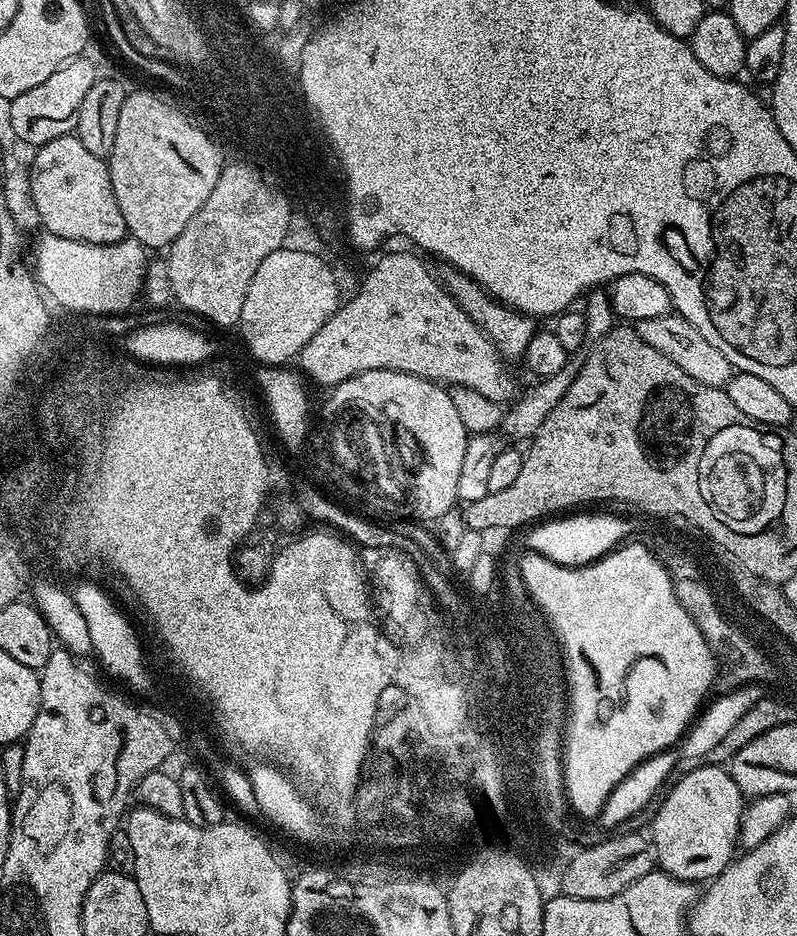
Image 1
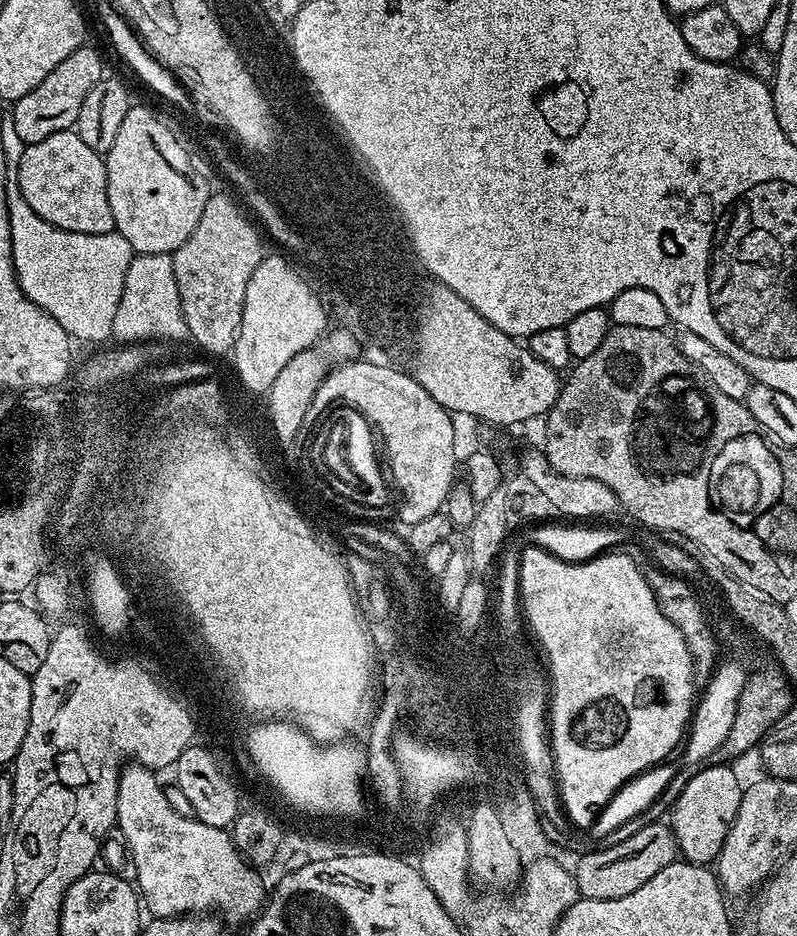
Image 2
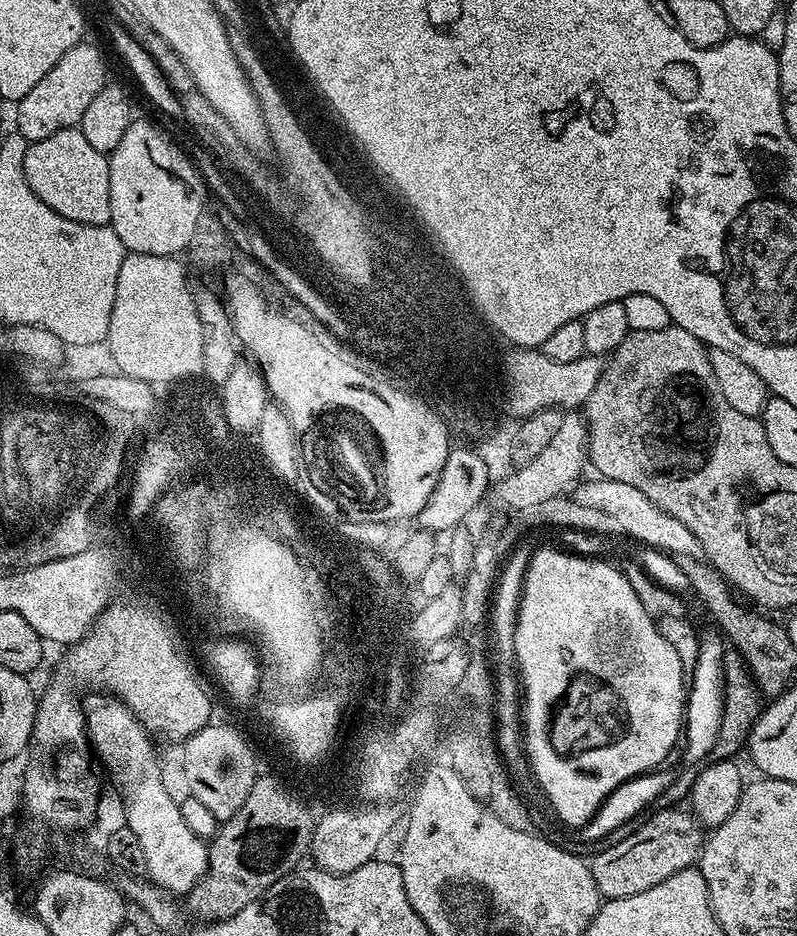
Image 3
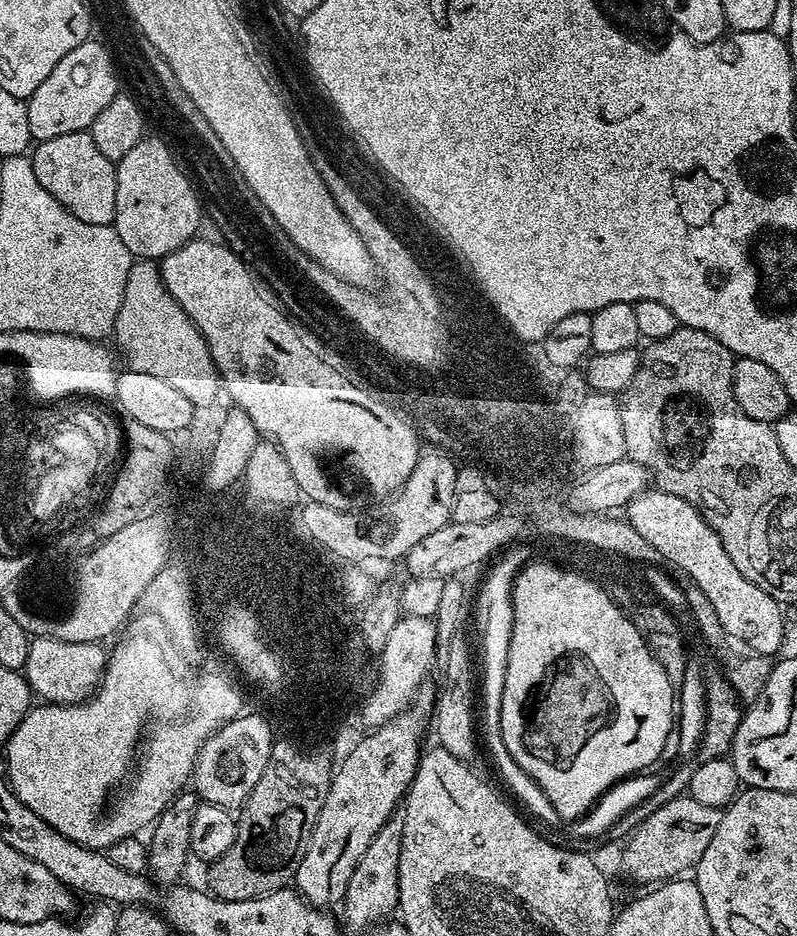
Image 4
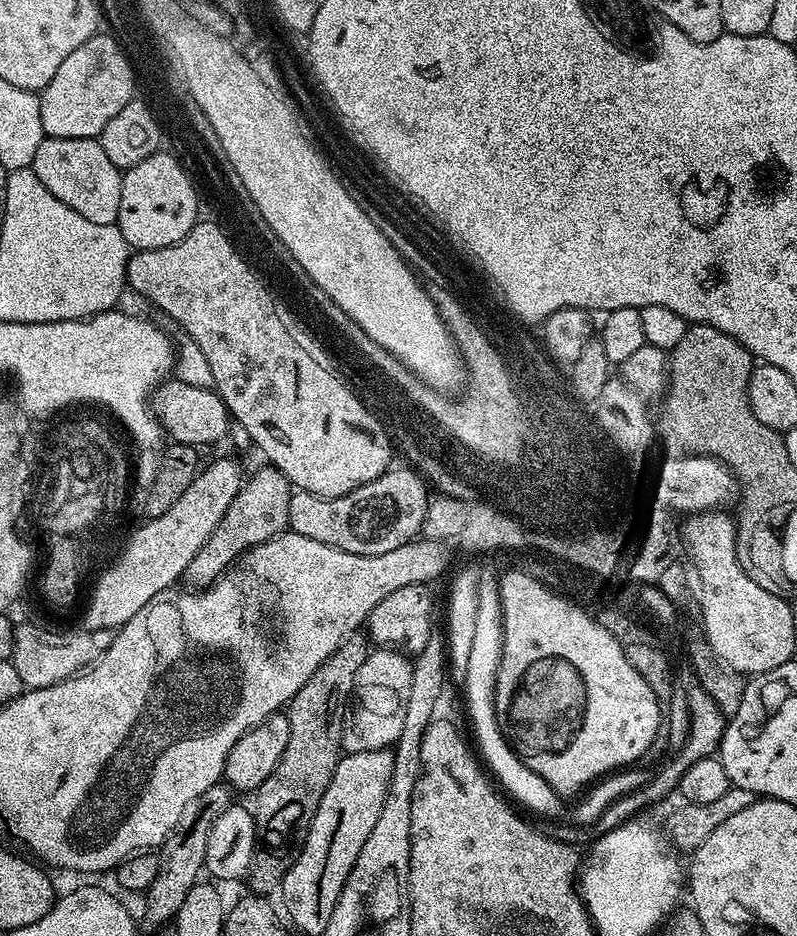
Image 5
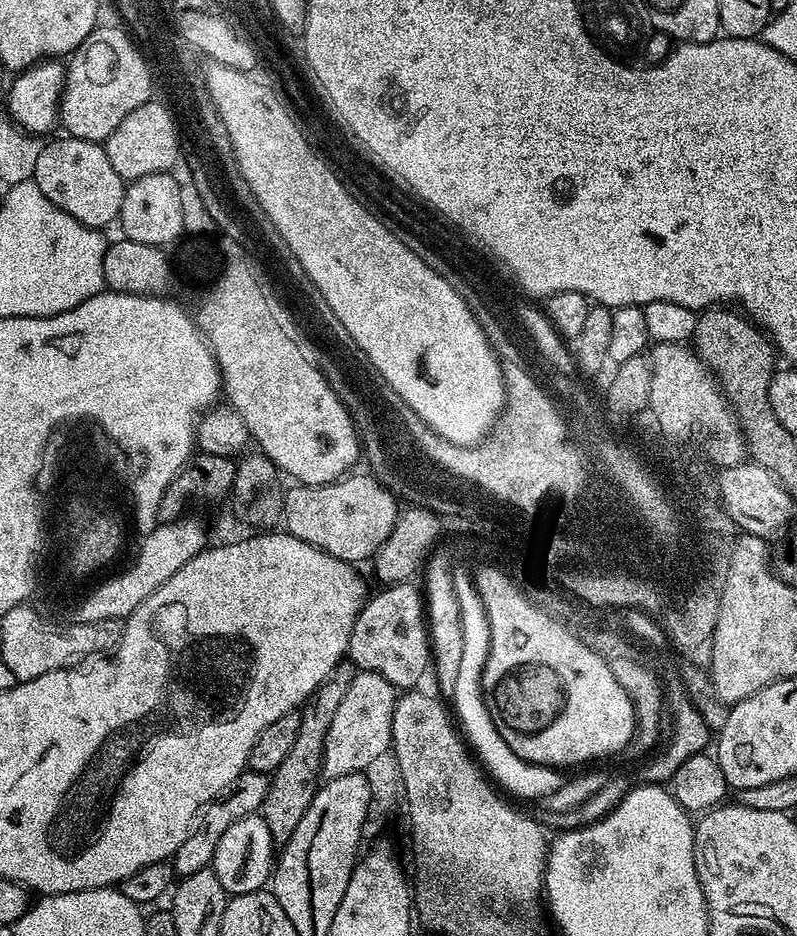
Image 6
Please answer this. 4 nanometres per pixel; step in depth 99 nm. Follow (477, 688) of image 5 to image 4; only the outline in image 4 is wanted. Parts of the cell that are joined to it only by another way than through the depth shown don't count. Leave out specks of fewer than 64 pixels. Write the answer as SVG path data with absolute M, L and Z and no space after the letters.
M500 604L490 606L490 624L488 624L488 636L486 636L486 647L480 650L482 657L482 676L480 672L480 690L482 686L482 702L484 704L484 724L488 748L492 758L502 774L503 780L512 790L513 794L540 820L546 824L561 823L561 818L550 800L543 794L537 783L533 782L528 774L506 750L506 744L501 738L501 710L502 697L505 693L507 663L509 662L510 638L513 636L513 618L508 618L508 610L504 610Z

